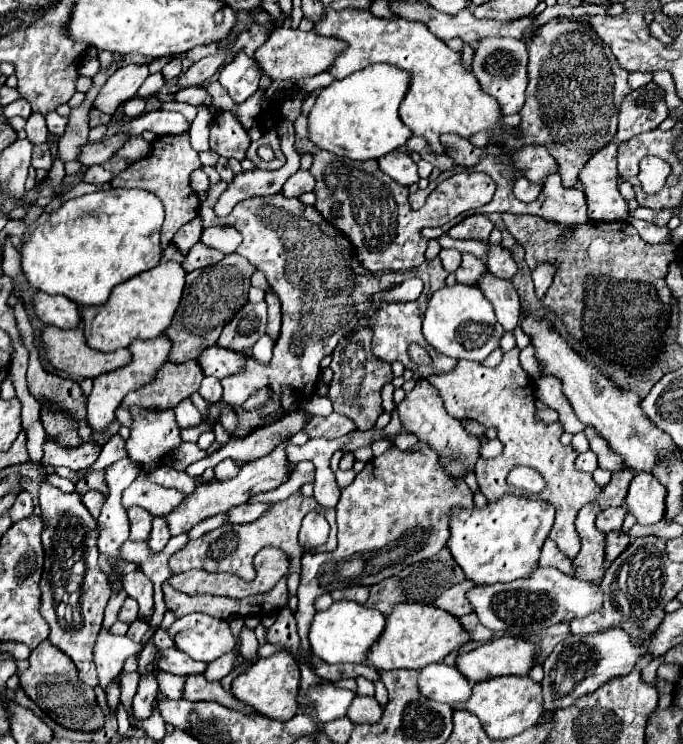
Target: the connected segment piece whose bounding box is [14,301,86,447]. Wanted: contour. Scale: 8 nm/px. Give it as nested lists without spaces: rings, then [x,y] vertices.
[[[22,301],[14,307],[14,313],[16,313],[20,337],[22,337],[24,345],[26,345],[28,351],[30,351],[28,389],[30,389],[30,393],[32,393],[40,403],[48,403],[48,407],[42,407],[42,409],[40,409],[42,425],[44,425],[44,429],[46,429],[46,435],[48,435],[48,437],[56,437],[56,443],[64,443],[64,447],[68,447],[68,445],[72,445],[72,447],[84,445],[86,441],[82,441],[80,435],[76,435],[76,419],[86,419],[86,395],[82,393],[80,383],[44,371],[44,367],[42,367],[40,359],[38,359],[38,351],[36,351],[36,347],[34,347],[32,325],[30,325],[30,321],[28,321],[28,315],[26,315],[26,309],[24,309]]]

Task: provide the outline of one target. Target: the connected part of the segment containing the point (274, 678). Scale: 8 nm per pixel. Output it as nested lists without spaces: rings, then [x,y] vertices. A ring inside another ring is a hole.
[[[278,651],[272,657],[258,659],[254,665],[250,665],[244,673],[240,673],[232,681],[232,695],[238,695],[238,701],[252,707],[256,713],[276,719],[276,721],[288,721],[298,713],[298,683],[300,683],[300,669],[296,665],[296,659],[288,651]]]

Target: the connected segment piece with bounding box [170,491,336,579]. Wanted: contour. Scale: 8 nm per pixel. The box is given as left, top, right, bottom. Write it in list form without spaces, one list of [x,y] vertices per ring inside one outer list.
[[[300,491],[290,495],[286,501],[278,501],[274,503],[260,519],[252,521],[252,523],[244,523],[244,525],[228,525],[228,527],[218,527],[212,533],[202,535],[200,539],[194,539],[190,543],[186,543],[176,555],[170,557],[170,569],[172,573],[182,573],[188,569],[206,569],[206,571],[228,571],[246,579],[254,577],[254,567],[252,567],[252,559],[254,555],[266,547],[280,547],[288,559],[290,559],[290,573],[300,569],[300,557],[304,555],[304,547],[298,543],[298,531],[302,525],[302,519],[306,513],[310,511],[322,511],[322,515],[326,517],[326,521],[330,523],[330,537],[322,547],[316,547],[314,551],[332,551],[336,547],[336,517],[334,517],[334,509],[324,509],[316,503],[314,497],[304,497]]]

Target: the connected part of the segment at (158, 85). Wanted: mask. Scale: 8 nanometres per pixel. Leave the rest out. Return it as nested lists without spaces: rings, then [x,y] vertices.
[[[154,73],[154,79],[146,79],[138,91],[138,95],[150,95],[158,93],[162,89],[162,73]]]

